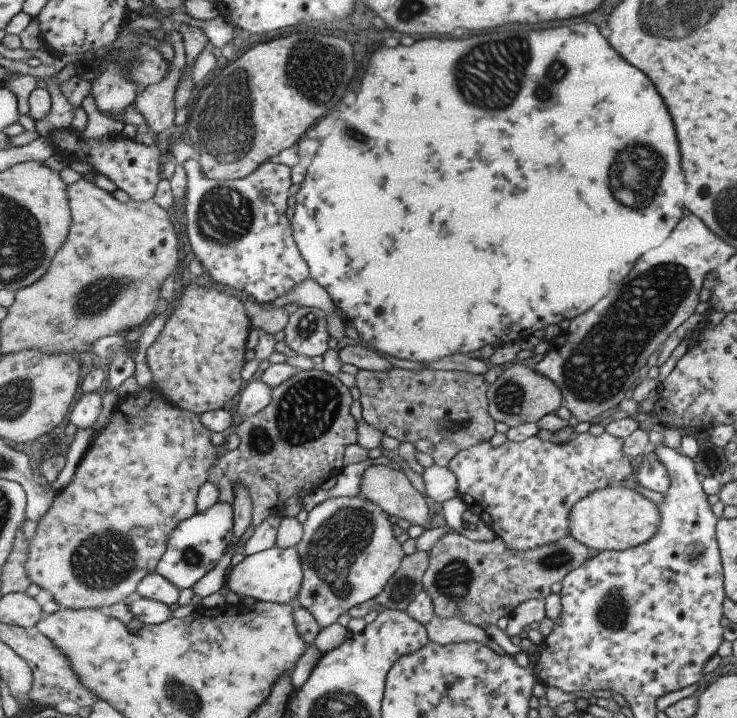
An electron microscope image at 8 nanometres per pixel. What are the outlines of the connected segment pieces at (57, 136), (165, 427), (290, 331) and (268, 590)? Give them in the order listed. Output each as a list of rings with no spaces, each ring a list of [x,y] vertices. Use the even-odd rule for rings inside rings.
[[[74,128],[57,129],[49,135],[49,142],[55,149],[55,161],[64,161],[67,166],[75,161],[88,161],[95,172],[104,174],[113,181],[117,188],[125,190],[136,201],[151,201],[161,182],[162,168],[161,150],[156,145],[145,145],[134,138],[126,138],[120,133],[107,134],[96,139],[83,137],[83,131]]]
[[[151,384],[139,389],[126,397],[119,399],[114,407],[110,423],[102,430],[102,433],[90,443],[87,452],[76,468],[71,482],[62,489],[54,498],[53,506],[49,512],[38,522],[36,535],[31,538],[31,547],[28,552],[27,574],[33,583],[47,589],[62,606],[63,609],[100,609],[103,606],[113,606],[117,602],[127,601],[140,586],[140,582],[151,573],[155,573],[161,557],[167,550],[167,543],[172,538],[173,531],[180,526],[184,520],[198,513],[198,496],[200,488],[207,483],[210,472],[218,460],[217,446],[211,442],[212,430],[209,430],[201,420],[200,415],[183,410],[171,401],[168,401],[156,384]]]
[[[300,306],[289,316],[283,330],[286,344],[297,354],[313,358],[329,350],[331,334],[327,330],[327,313],[320,308]]]
[[[275,546],[260,553],[246,555],[240,563],[232,566],[228,572],[226,586],[228,590],[241,597],[250,596],[255,600],[270,603],[296,604],[296,598],[300,594],[303,582],[303,558],[297,549],[280,549]]]

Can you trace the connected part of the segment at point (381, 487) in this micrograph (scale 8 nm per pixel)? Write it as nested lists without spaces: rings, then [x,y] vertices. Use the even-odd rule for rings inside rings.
[[[372,464],[362,474],[360,481],[360,492],[369,501],[376,502],[382,509],[385,509],[393,519],[405,519],[413,525],[420,525],[422,528],[432,523],[427,511],[425,496],[409,482],[402,470],[391,468],[387,465]]]

